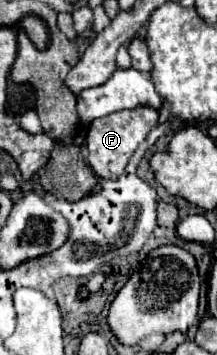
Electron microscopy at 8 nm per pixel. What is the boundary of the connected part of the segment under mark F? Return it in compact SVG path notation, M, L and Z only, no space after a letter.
M136 107L136 109L124 109L116 111L112 115L94 119L88 125L86 133L86 143L88 143L88 163L94 169L94 173L102 179L118 179L124 173L124 167L132 153L138 149L138 145L148 137L148 133L156 127L158 123L158 111L152 111L150 107Z

